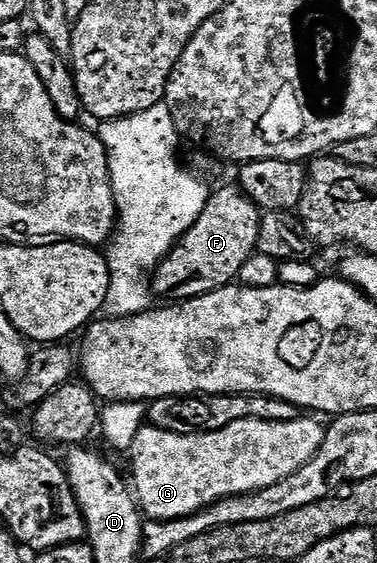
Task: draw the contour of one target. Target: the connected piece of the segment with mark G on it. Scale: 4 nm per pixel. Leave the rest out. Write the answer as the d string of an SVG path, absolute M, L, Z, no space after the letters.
M301 418L291 420L290 422L266 422L265 420L243 420L242 422L234 422L230 426L226 426L217 432L207 432L206 434L198 434L197 436L187 436L186 434L174 434L167 432L161 428L146 426L142 430L138 430L138 438L134 438L134 446L130 453L132 459L132 480L130 476L130 484L134 489L134 495L140 505L140 511L149 520L172 520L180 519L183 516L194 515L196 512L208 508L214 502L218 502L222 498L230 498L231 496L241 496L247 492L257 492L266 486L274 486L274 482L282 482L282 478L290 478L290 474L294 474L302 466L306 466L306 462L310 462L310 458L314 458L314 454L322 446L325 425L319 424L319 419Z

